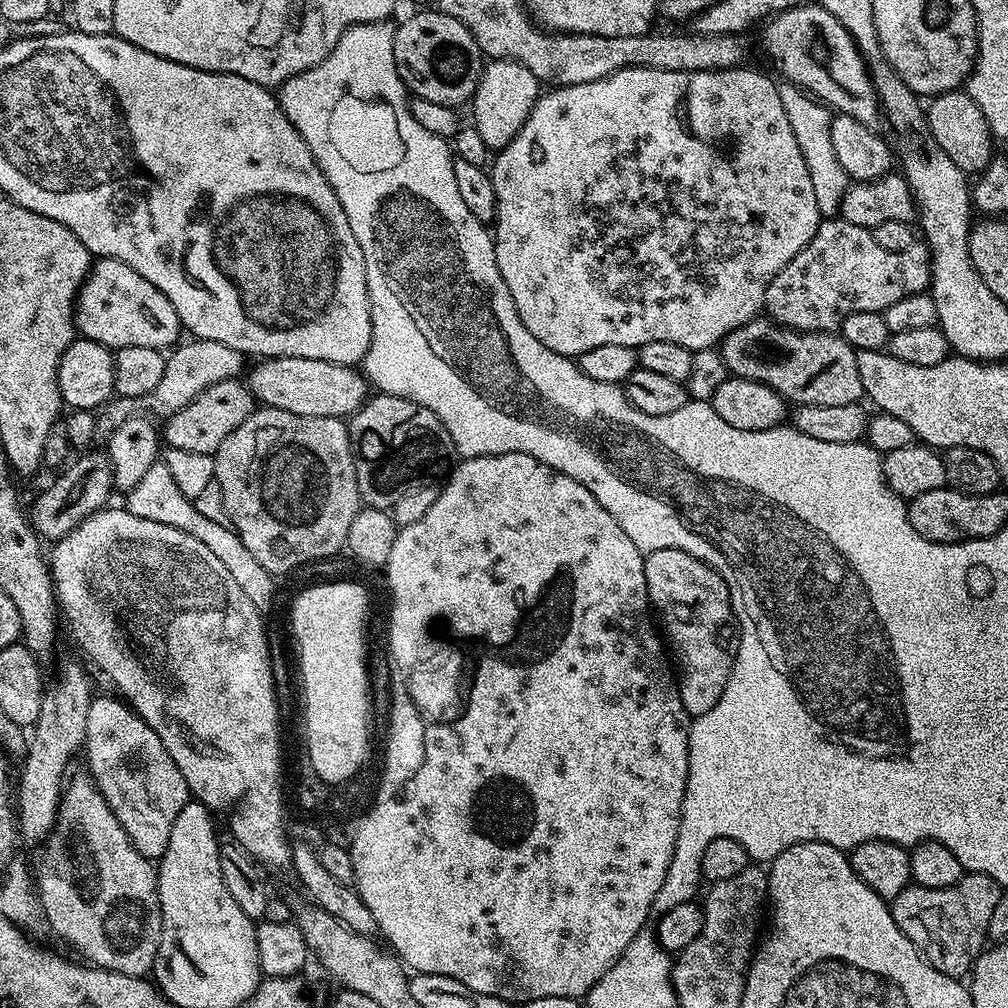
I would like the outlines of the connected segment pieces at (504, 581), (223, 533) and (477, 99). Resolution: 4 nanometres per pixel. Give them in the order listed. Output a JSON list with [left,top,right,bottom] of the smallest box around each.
[[350,452,690,1006],[126,462,276,614],[470,60,541,149]]

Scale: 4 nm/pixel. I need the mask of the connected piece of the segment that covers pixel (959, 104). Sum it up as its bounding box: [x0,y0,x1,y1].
[926,90,994,174]

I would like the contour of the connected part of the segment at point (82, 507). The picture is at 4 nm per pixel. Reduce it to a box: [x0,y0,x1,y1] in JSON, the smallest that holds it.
[30,450,114,542]

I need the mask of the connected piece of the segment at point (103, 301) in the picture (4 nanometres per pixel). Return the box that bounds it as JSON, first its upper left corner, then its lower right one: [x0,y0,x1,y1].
[74,258,182,350]

